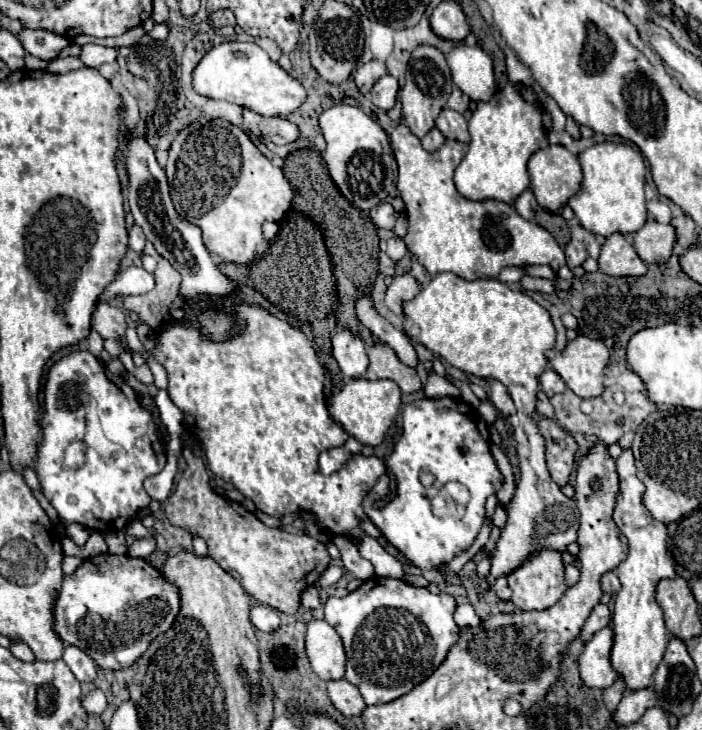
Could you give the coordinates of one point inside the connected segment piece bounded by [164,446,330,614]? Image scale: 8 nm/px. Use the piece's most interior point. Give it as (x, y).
(275, 567)

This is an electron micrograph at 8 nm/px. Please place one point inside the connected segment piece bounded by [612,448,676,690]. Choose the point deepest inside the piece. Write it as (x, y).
(641, 636)

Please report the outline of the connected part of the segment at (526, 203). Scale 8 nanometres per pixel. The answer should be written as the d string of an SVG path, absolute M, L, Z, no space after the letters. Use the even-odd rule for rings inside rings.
M524 190L516 200L514 200L516 210L520 212L520 216L524 216L526 220L534 220L534 214L540 210L536 196L532 194L532 190Z

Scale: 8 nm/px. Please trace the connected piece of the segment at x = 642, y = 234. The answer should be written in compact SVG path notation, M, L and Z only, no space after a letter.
M656 220L646 222L636 234L634 244L640 258L648 264L664 264L672 256L676 242L676 230L672 224L660 224Z

